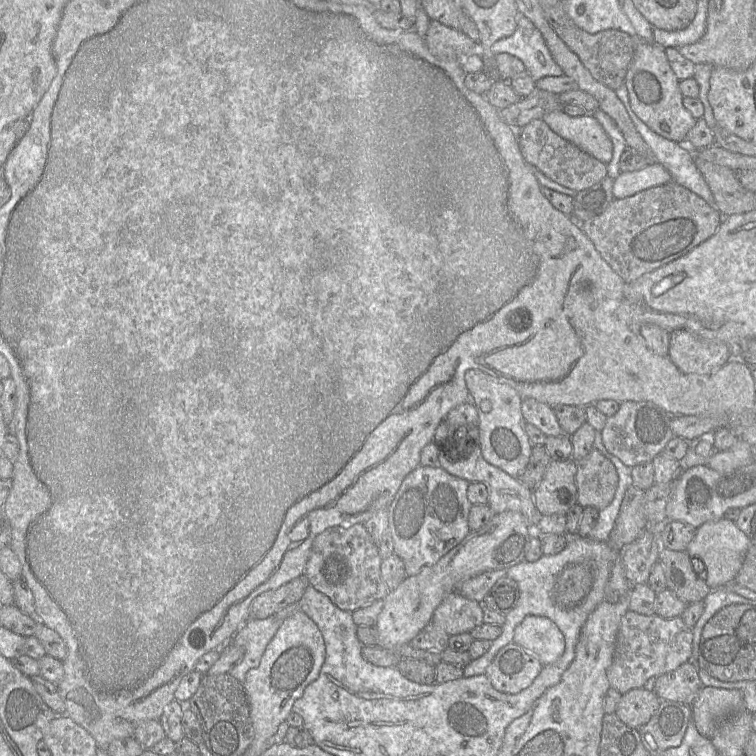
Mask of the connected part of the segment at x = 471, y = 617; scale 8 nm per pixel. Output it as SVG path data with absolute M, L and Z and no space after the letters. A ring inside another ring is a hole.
M457 591L449 593L435 609L431 623L449 636L470 632L483 624L484 606Z

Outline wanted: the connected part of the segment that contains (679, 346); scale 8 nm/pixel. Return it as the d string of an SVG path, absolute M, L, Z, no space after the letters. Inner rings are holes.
M677 329L670 333L668 356L683 373L709 375L733 359L734 349L720 341L709 340Z

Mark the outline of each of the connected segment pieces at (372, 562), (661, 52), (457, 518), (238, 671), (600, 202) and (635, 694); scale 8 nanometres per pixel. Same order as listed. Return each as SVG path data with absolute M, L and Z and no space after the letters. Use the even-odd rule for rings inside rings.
M363 524L333 526L315 537L305 566L304 576L317 591L325 594L342 610L353 612L376 600L385 599L389 589L381 576L382 558L379 548Z
M650 42L641 43L635 47L625 79L633 111L660 136L686 144L687 135L697 119L683 105L684 96L680 91L679 82L669 64L664 47Z
M423 465L404 478L388 508L388 520L394 553L403 560L407 576L437 563L470 533L468 517L473 504L467 496L469 484L442 467Z
M274 615L265 619L248 619L231 639L235 645L244 648L243 659L228 673L243 684L246 673L259 666L268 643L282 622Z
M606 176L592 187L578 192L573 198L572 219L583 223L603 213L614 200L614 181Z
M632 689L622 695L614 713L630 728L639 729L650 720L660 703L654 690Z

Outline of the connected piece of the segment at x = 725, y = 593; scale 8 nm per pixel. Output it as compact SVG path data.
M725 588L711 590L710 593L703 599L704 610L700 618L692 628L692 655L689 659L695 666L698 664L699 643L703 627L707 621L721 608L731 604L745 604L752 602L737 593Z

